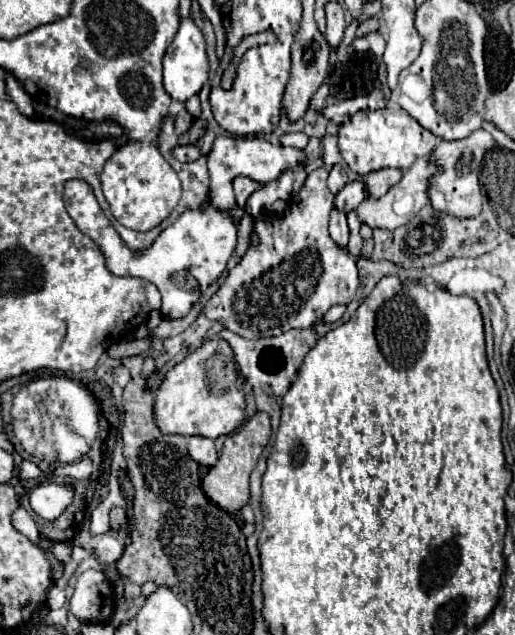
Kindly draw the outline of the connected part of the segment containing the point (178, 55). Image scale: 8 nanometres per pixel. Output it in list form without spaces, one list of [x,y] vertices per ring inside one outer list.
[[[184,18],[180,30],[166,50],[164,56],[164,88],[172,100],[186,102],[190,96],[198,94],[208,80],[208,56],[206,56],[206,40],[202,30],[192,22],[192,18]]]

